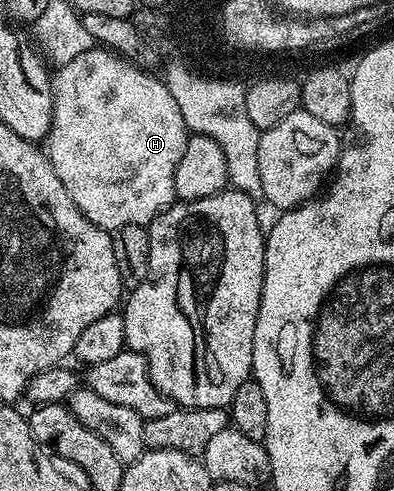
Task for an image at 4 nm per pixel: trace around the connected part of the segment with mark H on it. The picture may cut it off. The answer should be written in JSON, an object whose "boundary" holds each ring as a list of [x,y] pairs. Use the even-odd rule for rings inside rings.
{"boundary":[[[94,46],[88,49],[87,52],[79,54],[68,64],[59,64],[57,70],[59,73],[54,73],[51,82],[51,129],[47,132],[45,137],[45,151],[48,160],[51,161],[53,170],[57,174],[57,178],[61,178],[61,186],[65,186],[65,190],[69,190],[69,198],[73,198],[73,202],[83,211],[85,218],[89,218],[89,222],[93,222],[97,226],[108,230],[117,230],[121,226],[129,226],[130,224],[141,224],[144,226],[150,225],[151,221],[163,211],[164,208],[171,207],[172,204],[176,203],[177,197],[175,195],[175,187],[173,186],[173,174],[177,174],[177,162],[181,162],[181,154],[185,154],[185,142],[187,141],[189,135],[189,129],[185,118],[181,118],[181,110],[177,110],[177,102],[173,102],[173,94],[169,94],[166,83],[162,79],[159,80],[155,74],[148,74],[144,69],[140,68],[139,65],[131,63],[130,60],[102,47]]]}

